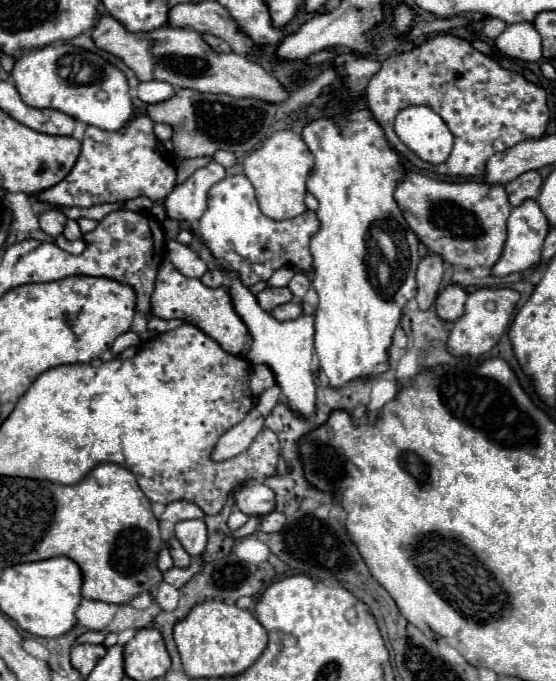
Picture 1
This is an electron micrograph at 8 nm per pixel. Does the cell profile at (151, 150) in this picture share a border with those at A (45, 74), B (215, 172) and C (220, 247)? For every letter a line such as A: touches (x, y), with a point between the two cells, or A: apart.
A: touches (112, 130)
B: touches (168, 192)
C: apart

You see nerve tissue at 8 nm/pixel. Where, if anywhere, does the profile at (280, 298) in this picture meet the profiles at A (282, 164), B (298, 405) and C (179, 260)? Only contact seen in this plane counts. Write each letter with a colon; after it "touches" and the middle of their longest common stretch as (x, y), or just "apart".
A: apart
B: touches (259, 305)
C: apart

